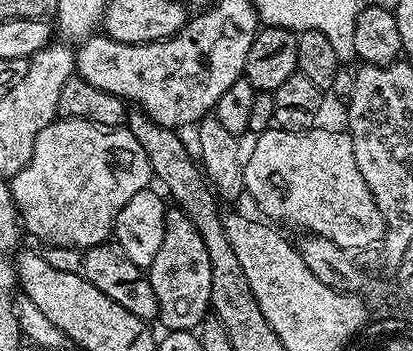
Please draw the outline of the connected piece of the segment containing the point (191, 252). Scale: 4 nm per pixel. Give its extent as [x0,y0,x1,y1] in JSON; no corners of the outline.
[147,207,211,332]

